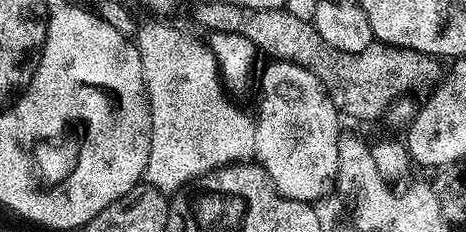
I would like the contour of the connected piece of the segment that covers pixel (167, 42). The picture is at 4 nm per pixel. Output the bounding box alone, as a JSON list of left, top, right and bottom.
[136,21,255,196]

